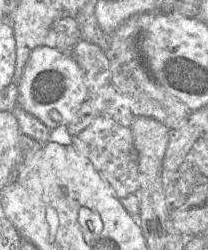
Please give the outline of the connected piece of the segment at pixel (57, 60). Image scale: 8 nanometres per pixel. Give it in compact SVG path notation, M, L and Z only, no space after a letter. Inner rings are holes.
M45 45L32 50L19 82L18 105L25 111L53 130L58 126L67 126L88 95L84 73L71 56ZM52 110L60 113L59 122L50 118Z

